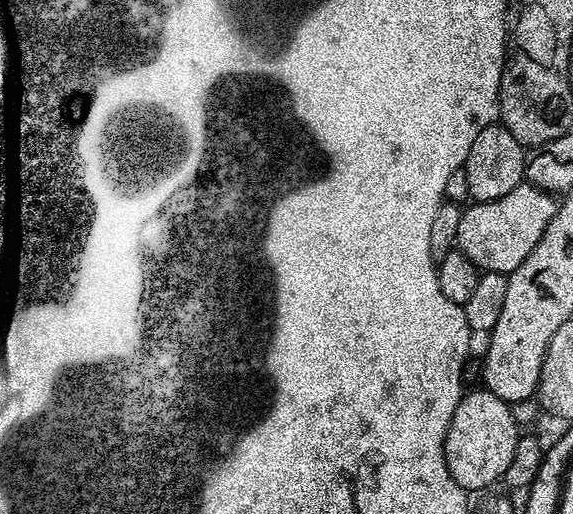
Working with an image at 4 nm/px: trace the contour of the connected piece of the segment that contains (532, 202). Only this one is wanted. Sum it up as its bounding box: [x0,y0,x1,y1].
[457,184,557,276]

